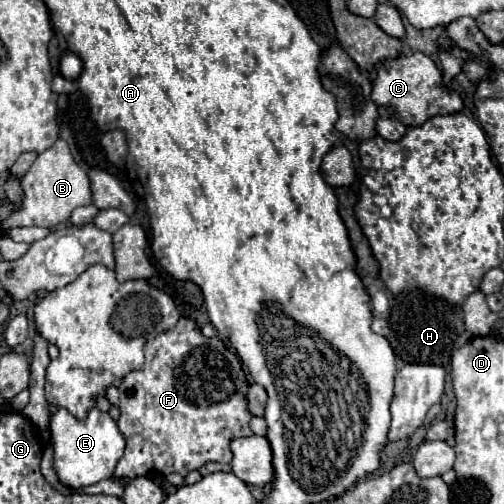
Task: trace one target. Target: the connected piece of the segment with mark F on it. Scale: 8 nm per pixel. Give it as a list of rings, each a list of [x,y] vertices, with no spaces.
[[[181,317],[175,329],[159,333],[153,341],[145,343],[143,369],[127,373],[123,377],[123,383],[119,385],[121,417],[117,425],[125,435],[127,447],[125,455],[115,467],[115,477],[133,479],[139,475],[147,475],[149,471],[159,471],[163,475],[179,473],[185,477],[187,473],[203,467],[209,461],[229,463],[229,441],[235,437],[251,435],[247,387],[247,377],[235,351],[227,347],[221,337],[203,337],[195,321],[191,321],[189,317]]]

